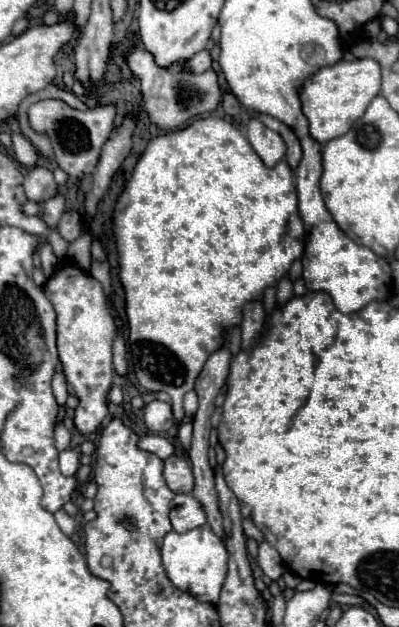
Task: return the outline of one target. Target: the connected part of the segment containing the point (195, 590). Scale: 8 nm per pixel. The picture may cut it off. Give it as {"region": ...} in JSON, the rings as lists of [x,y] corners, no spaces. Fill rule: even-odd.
{"region":[[[208,525],[196,527],[186,533],[170,531],[164,537],[162,545],[162,563],[168,579],[184,593],[190,593],[194,599],[202,603],[216,605],[220,597],[220,589],[224,585],[228,573],[228,551],[218,535]]]}

